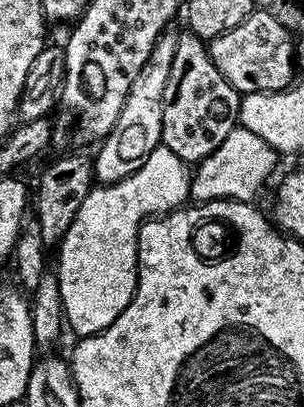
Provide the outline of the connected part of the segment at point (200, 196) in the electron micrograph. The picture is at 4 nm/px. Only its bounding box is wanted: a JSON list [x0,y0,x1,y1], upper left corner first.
[55,126,279,337]

